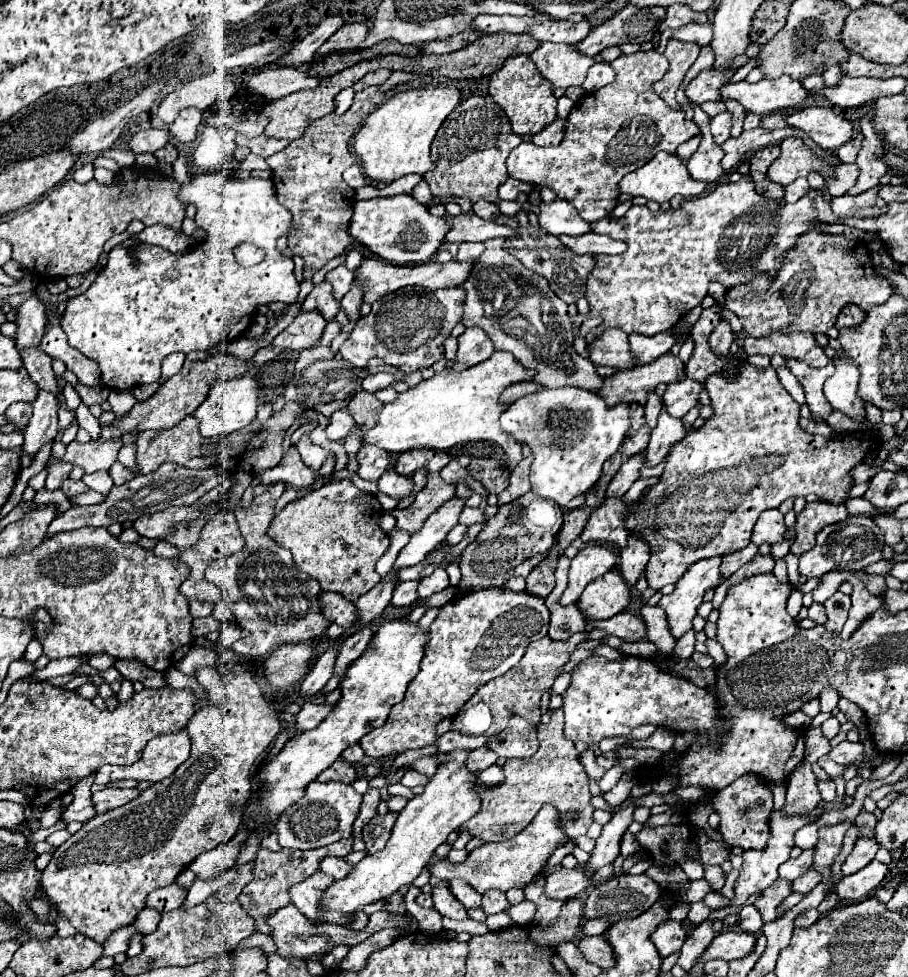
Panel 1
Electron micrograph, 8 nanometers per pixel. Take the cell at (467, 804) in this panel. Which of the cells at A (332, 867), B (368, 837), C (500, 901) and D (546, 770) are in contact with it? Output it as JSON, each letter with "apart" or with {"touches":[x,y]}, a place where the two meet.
{"A":{"touches":[345,875]},"B":{"touches":[388,838]},"C":"apart","D":{"touches":[478,810]}}

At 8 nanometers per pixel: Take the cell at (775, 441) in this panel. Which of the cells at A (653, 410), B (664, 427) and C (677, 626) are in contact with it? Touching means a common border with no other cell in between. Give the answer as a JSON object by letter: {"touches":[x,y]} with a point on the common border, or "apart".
{"A":"apart","B":{"touches":[672,445]},"C":{"touches":[695,563]}}

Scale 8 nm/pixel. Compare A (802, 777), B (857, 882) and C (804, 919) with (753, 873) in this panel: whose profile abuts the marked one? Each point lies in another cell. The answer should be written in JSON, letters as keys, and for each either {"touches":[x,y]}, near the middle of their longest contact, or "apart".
{"A":{"touches":[798,814]},"B":"apart","C":"apart"}

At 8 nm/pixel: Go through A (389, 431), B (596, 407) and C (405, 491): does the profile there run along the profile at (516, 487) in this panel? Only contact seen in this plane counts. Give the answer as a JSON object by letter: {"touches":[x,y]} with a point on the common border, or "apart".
{"A":{"touches":[516,464]},"B":{"touches":[529,473]},"C":"apart"}

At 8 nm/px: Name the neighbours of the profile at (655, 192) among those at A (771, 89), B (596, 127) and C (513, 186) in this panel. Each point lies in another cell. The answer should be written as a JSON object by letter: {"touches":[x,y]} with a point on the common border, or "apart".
{"A":"apart","B":{"touches":[643,165]},"C":"apart"}

